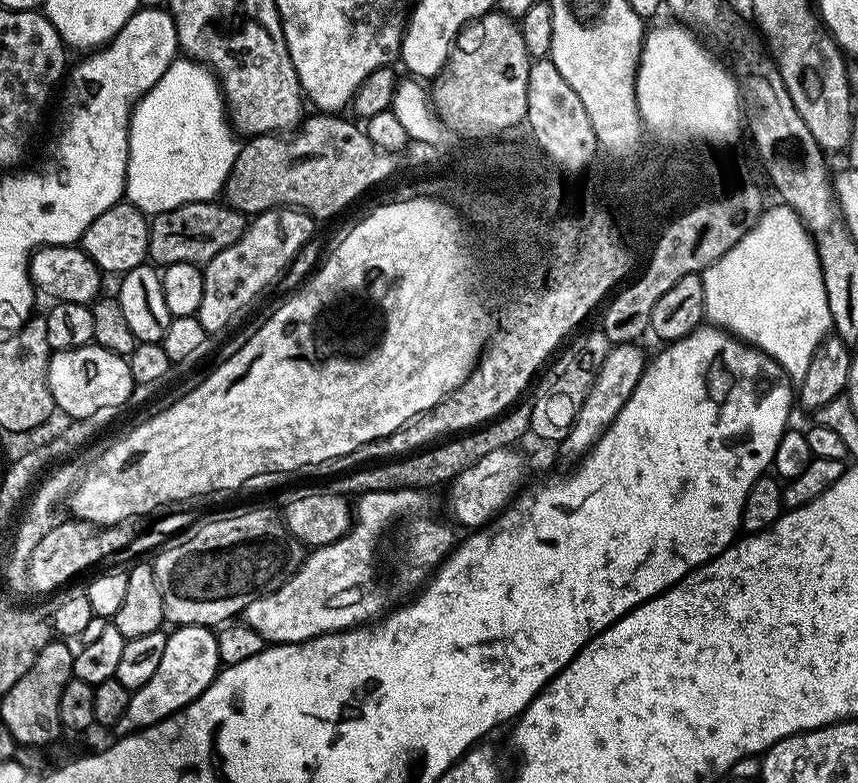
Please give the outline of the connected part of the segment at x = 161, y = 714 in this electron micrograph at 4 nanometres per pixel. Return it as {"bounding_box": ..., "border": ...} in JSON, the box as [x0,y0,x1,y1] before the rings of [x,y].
{"bounding_box":[114,624,222,734],"border":[[[202,624],[173,627],[168,632],[166,651],[162,654],[162,662],[158,662],[158,670],[154,670],[154,678],[133,691],[130,706],[126,706],[126,714],[122,714],[122,718],[114,725],[115,731],[120,734],[140,732],[194,702],[194,698],[198,698],[198,694],[202,694],[202,690],[214,682],[222,667],[216,638],[217,633]]]}

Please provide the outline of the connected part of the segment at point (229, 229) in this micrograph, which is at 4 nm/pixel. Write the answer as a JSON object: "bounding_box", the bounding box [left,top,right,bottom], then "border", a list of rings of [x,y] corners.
{"bounding_box":[148,200,249,266],"border":[[[199,200],[178,206],[169,212],[160,212],[151,217],[148,229],[148,260],[156,266],[167,266],[174,262],[190,262],[205,265],[214,254],[234,246],[238,238],[248,229],[249,217],[237,208],[216,200]]]}

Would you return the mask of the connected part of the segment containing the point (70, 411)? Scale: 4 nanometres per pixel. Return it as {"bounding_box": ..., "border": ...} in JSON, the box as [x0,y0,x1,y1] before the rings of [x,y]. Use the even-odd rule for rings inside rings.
{"bounding_box":[48,342,134,420],"border":[[[94,342],[81,348],[53,351],[48,357],[48,385],[53,405],[74,420],[86,418],[105,406],[123,409],[134,389],[127,359]]]}

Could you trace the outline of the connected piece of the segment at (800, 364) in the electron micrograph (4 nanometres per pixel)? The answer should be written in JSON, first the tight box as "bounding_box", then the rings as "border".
{"bounding_box":[702,207,833,381],"border":[[[769,207],[760,220],[718,262],[702,273],[704,281],[704,314],[715,327],[731,332],[737,340],[765,352],[793,381],[800,381],[814,358],[814,350],[833,331],[826,286],[815,242],[794,209]]]}

